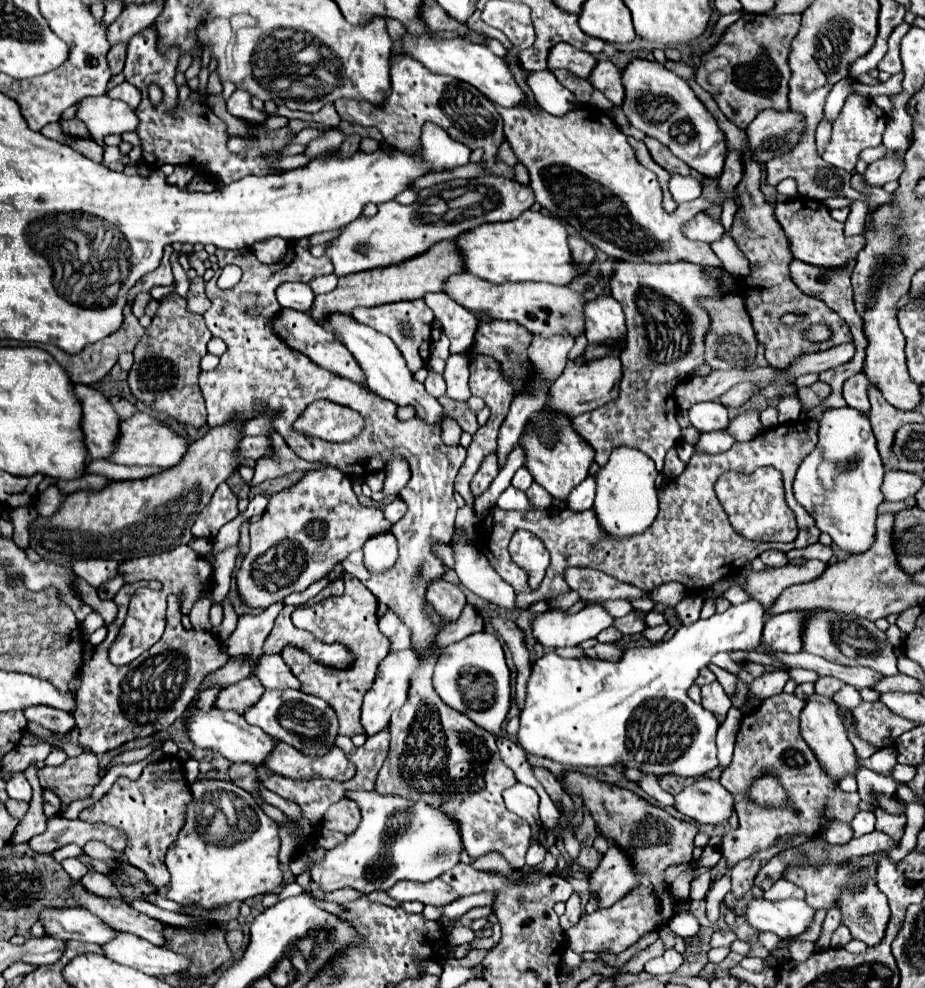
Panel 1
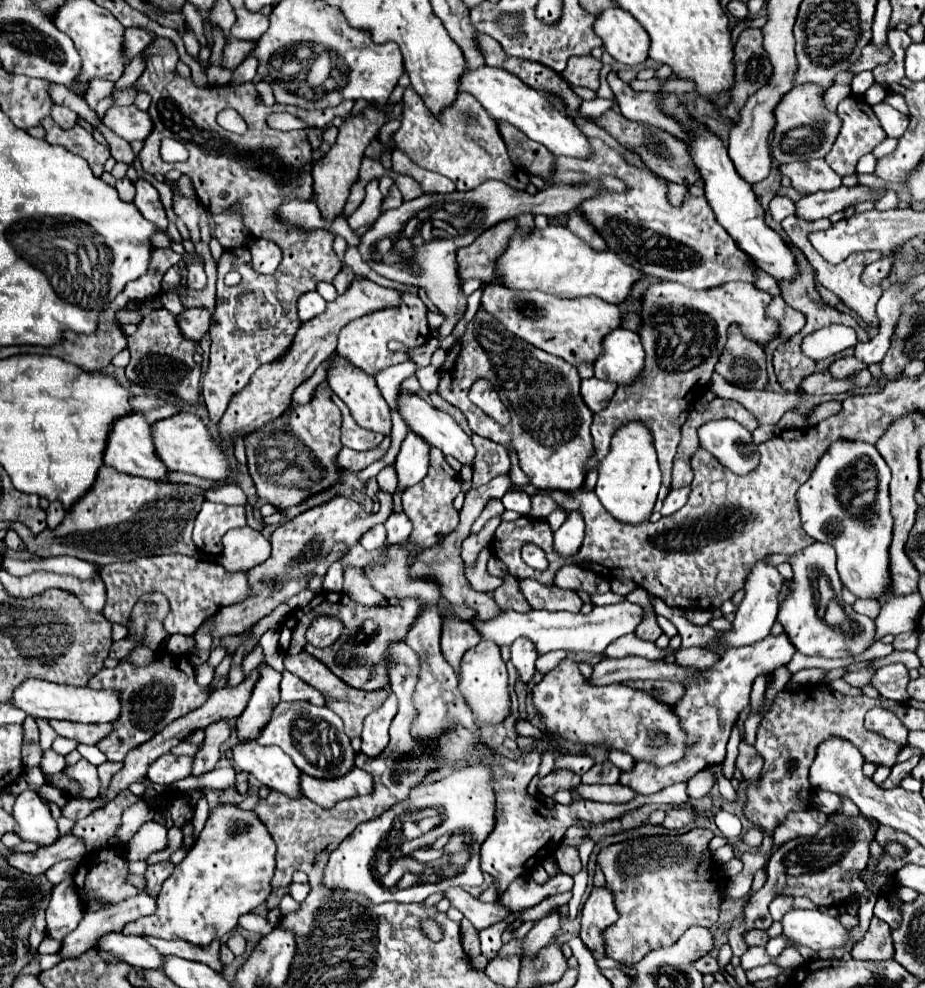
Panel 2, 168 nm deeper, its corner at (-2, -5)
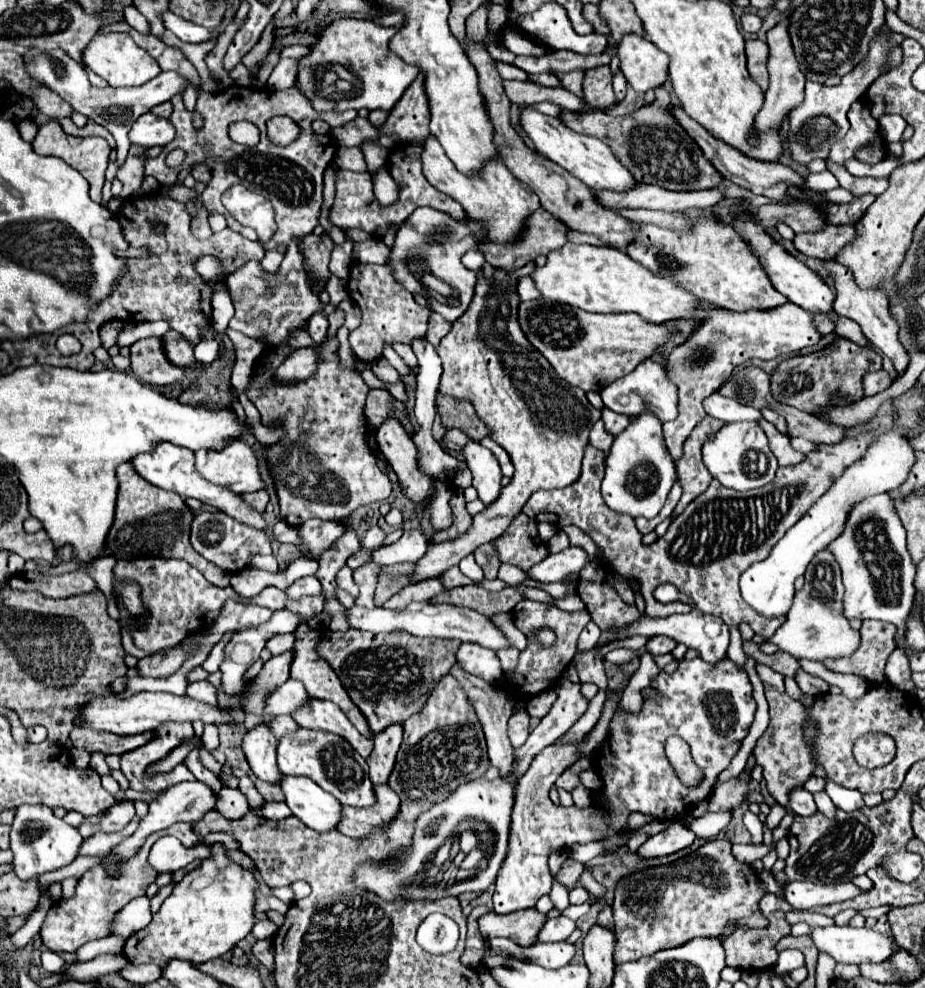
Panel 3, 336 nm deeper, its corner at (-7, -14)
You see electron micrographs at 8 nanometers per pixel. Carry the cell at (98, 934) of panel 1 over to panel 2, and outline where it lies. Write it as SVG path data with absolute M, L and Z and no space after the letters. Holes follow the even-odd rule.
M106 933L96 941L96 949L110 953L112 957L118 957L122 961L128 961L134 967L142 969L154 969L160 965L160 953L152 949L142 937L136 935L124 935L124 933Z

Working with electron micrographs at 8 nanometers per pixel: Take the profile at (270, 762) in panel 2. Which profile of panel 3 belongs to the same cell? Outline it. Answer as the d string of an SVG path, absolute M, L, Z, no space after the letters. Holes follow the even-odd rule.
M283 776L279 786L285 792L285 802L291 812L309 828L317 832L329 832L335 830L341 822L341 802L319 788L313 780Z

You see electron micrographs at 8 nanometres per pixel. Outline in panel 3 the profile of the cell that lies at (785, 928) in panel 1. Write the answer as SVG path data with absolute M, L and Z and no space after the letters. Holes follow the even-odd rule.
M827 926L811 930L811 938L817 950L827 952L843 964L865 964L883 962L895 952L893 936L881 934L871 928L851 926Z

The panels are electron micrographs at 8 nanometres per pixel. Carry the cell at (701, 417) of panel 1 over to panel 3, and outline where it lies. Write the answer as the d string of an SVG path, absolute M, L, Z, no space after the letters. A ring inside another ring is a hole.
M731 422L725 424L717 434L713 434L703 444L703 464L715 480L733 490L753 490L769 484L777 470L777 460L769 450L767 436L759 422ZM751 450L751 452L749 452ZM759 450L759 452L755 452ZM763 452L763 454L761 454ZM769 458L769 462L767 462ZM763 462L763 464L761 464ZM769 464L769 470L767 470ZM767 472L767 474L765 474Z

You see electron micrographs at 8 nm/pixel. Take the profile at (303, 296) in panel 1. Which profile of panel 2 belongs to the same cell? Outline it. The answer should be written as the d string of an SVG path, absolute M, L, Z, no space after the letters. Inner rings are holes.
M308 291L308 293L302 293L298 297L296 309L298 309L300 321L308 321L326 309L326 301L316 291Z

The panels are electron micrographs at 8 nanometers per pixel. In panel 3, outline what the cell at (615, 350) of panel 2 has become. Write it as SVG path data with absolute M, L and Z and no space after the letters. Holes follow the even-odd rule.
M653 360L643 362L641 366L637 366L637 370L633 370L625 378L619 378L617 382L613 382L613 386L607 386L605 390L601 390L601 398L609 410L625 414L625 416L637 416L643 410L653 410L661 422L669 422L673 418L677 418L677 414L679 414L677 386L667 378L665 370L659 364L655 364Z

